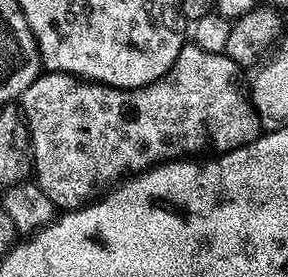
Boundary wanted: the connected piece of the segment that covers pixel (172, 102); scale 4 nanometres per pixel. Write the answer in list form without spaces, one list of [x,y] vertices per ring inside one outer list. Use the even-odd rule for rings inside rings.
[[[187,44],[181,49],[179,56],[175,60],[175,64],[171,64],[171,68],[165,73],[164,78],[155,80],[146,86],[140,86],[134,90],[120,90],[114,86],[103,86],[100,82],[78,80],[74,78],[72,74],[42,72],[38,74],[33,83],[21,93],[19,105],[23,111],[25,124],[29,128],[31,170],[35,175],[35,181],[37,185],[40,186],[41,191],[52,200],[54,207],[60,208],[65,212],[78,210],[81,206],[89,205],[90,202],[98,197],[99,191],[97,191],[97,189],[99,189],[100,186],[105,186],[104,188],[113,188],[126,176],[143,174],[147,170],[152,170],[154,166],[160,163],[175,162],[184,159],[186,156],[204,155],[201,153],[203,153],[208,146],[217,154],[226,154],[229,150],[251,144],[263,132],[259,116],[255,112],[252,102],[249,101],[248,93],[243,89],[242,67],[236,66],[225,53],[216,54],[215,52],[207,52],[194,44]]]

